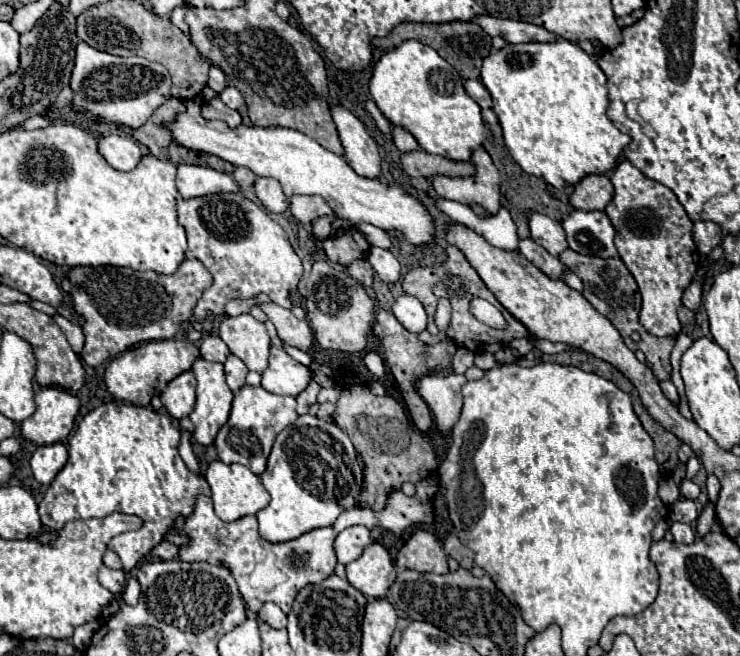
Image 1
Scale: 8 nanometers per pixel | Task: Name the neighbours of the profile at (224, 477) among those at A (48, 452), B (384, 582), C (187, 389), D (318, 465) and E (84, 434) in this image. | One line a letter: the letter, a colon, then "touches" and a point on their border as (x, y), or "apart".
A: apart
B: apart
C: apart
D: touches (267, 491)
E: touches (207, 483)

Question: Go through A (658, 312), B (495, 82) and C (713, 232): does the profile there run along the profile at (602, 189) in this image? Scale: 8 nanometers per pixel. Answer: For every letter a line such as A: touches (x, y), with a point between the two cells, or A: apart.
A: touches (613, 192)
B: touches (588, 175)
C: apart

